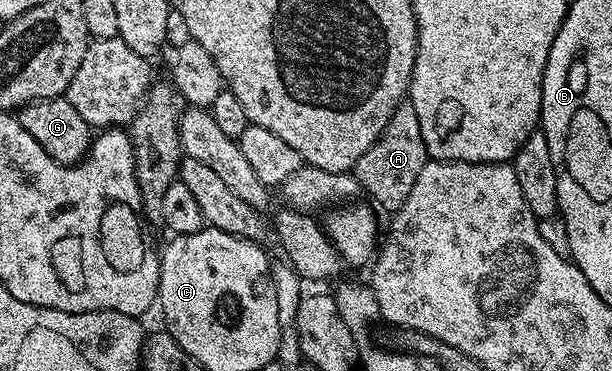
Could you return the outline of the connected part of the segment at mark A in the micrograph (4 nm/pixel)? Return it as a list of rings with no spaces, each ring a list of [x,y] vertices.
[[[401,102],[394,110],[384,132],[374,142],[374,146],[370,146],[370,150],[366,150],[362,158],[358,158],[351,174],[355,176],[363,195],[373,196],[376,199],[374,204],[377,209],[385,208],[388,214],[394,214],[406,202],[406,194],[410,194],[414,181],[418,178],[418,174],[422,174],[429,159],[426,146],[422,142],[418,114],[414,114],[411,102]]]

